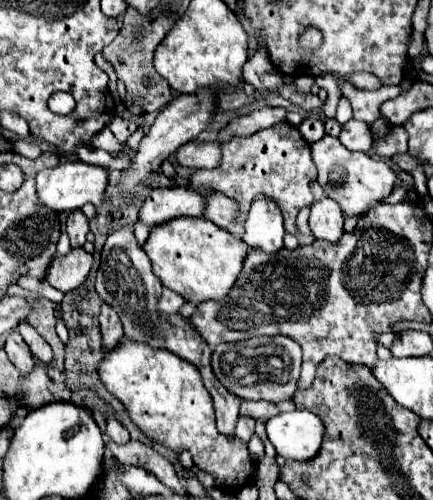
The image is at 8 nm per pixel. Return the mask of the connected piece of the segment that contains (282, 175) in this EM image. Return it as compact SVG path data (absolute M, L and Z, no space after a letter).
M279 123L275 127L257 131L249 137L233 137L231 141L221 143L221 165L217 169L197 169L197 171L193 171L193 175L189 177L189 183L201 185L201 187L211 187L211 189L231 197L233 201L237 201L237 205L239 205L237 217L235 217L237 225L245 223L245 217L249 213L249 205L255 201L255 197L265 195L265 197L277 201L277 205L283 213L283 219L285 219L285 231L291 233L291 235L297 235L299 233L297 231L297 213L313 201L309 181L315 179L315 177L317 177L317 169L315 169L313 159L309 155L309 143L301 137L297 127L293 127L289 123Z

